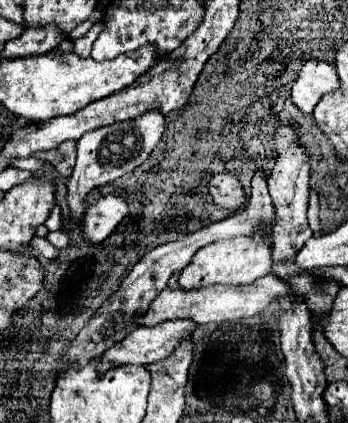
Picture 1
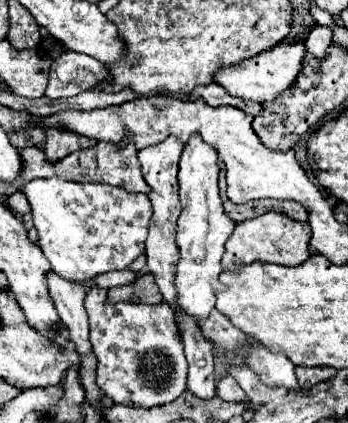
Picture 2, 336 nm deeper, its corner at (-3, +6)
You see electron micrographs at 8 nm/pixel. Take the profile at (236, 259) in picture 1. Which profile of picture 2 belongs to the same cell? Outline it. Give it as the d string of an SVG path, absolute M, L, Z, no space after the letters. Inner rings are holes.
M268 212L262 216L256 216L252 220L236 224L232 236L226 242L226 254L222 258L222 268L242 268L246 264L252 264L254 260L272 262L280 266L298 266L308 260L312 254L310 248L310 226L308 222L290 220L288 216L282 216L282 212Z

